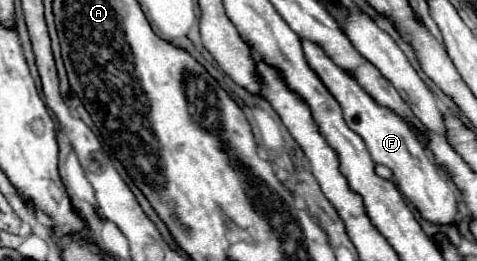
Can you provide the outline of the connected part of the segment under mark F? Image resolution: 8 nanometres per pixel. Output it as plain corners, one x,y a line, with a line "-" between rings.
301,39
301,47
303,47
303,53
305,53
305,59
307,59
309,67
319,75
323,85
337,99
337,103
343,109
345,123
349,125
349,129
353,129
357,135
361,135
361,139
365,141
373,161
381,163
381,165
385,165
385,167
389,167
393,171
393,177
395,177
395,183
397,183
399,191
409,201
413,201
417,205
419,213
425,219
441,223
441,225
443,223
453,223
455,215
459,211
457,189
455,189
455,185
451,185
451,181
445,179
445,175
431,161
429,153
415,139
415,135
411,133
411,129
405,123
405,119
401,115
397,115
395,111
379,105
355,81
355,77
351,77
347,71
339,69
339,65
335,65
331,61
331,57
327,57
327,53
323,53
323,49
319,49
319,45
315,45
313,41
303,41

